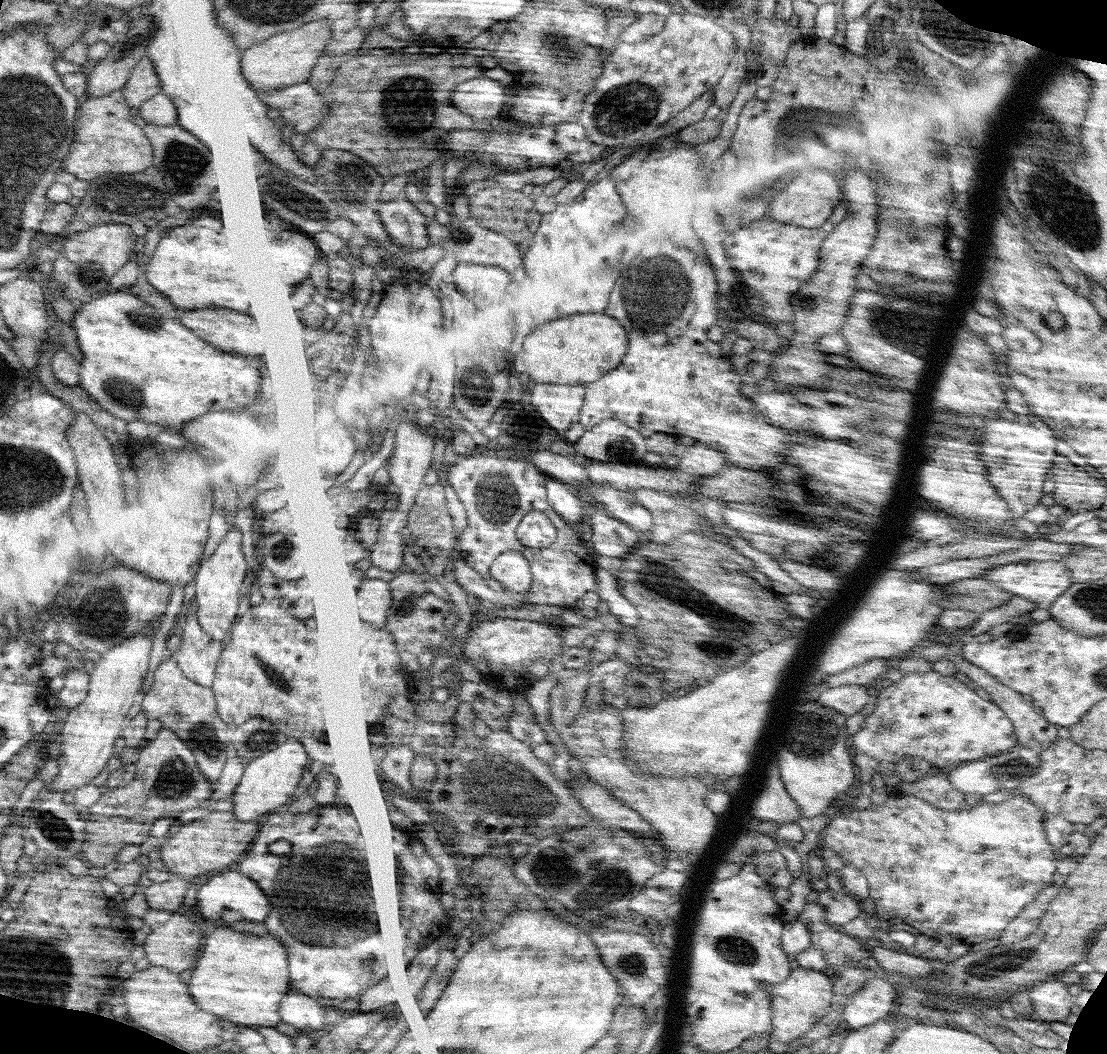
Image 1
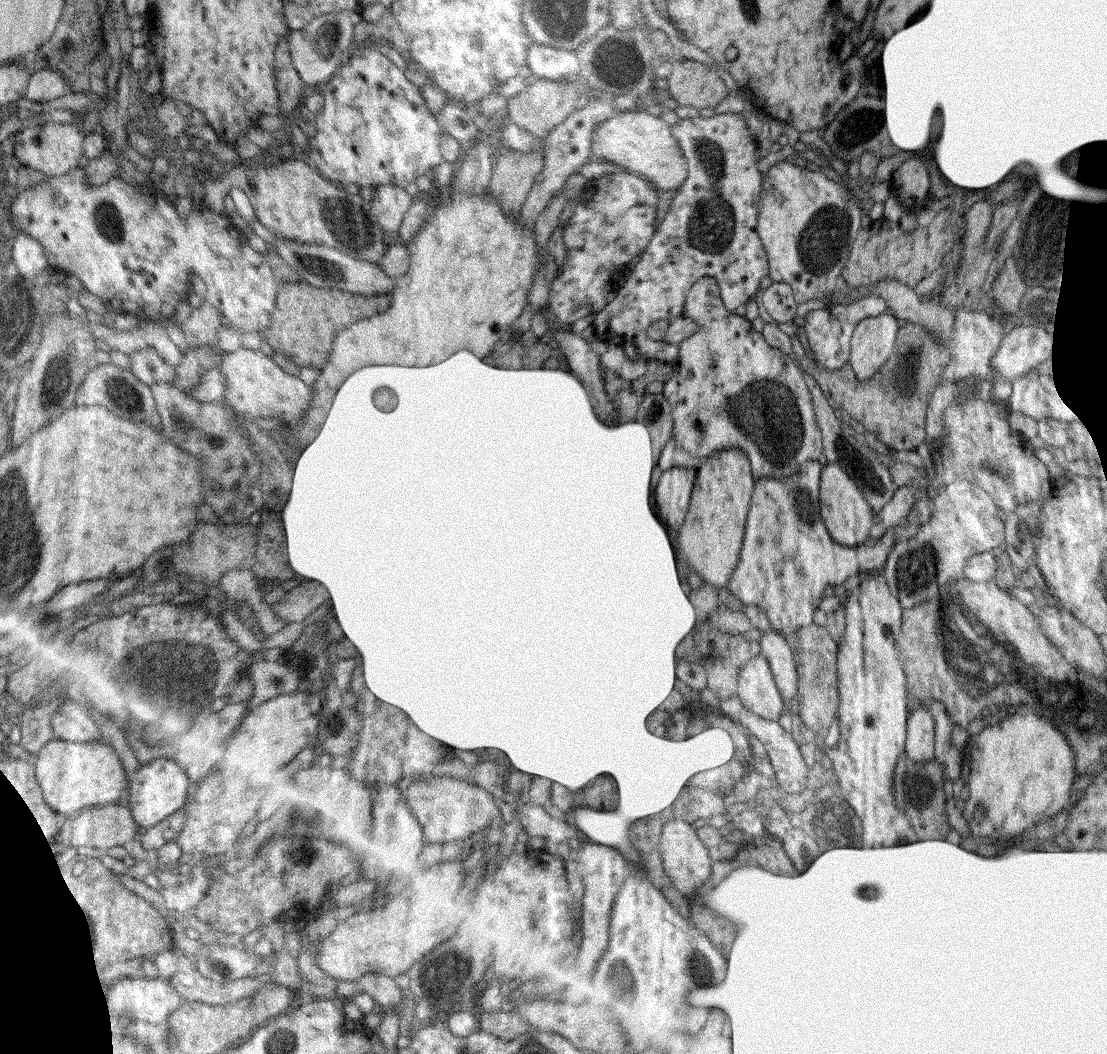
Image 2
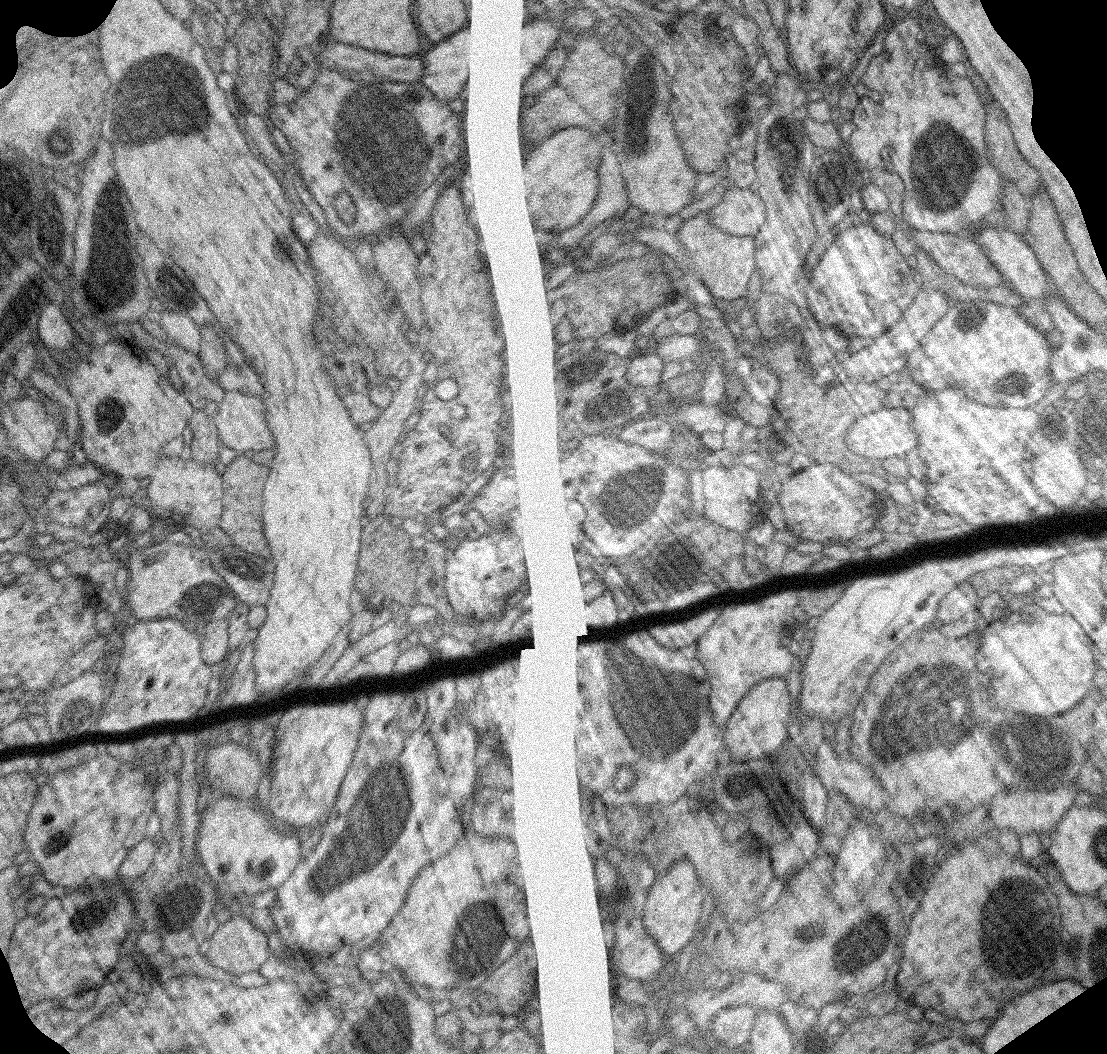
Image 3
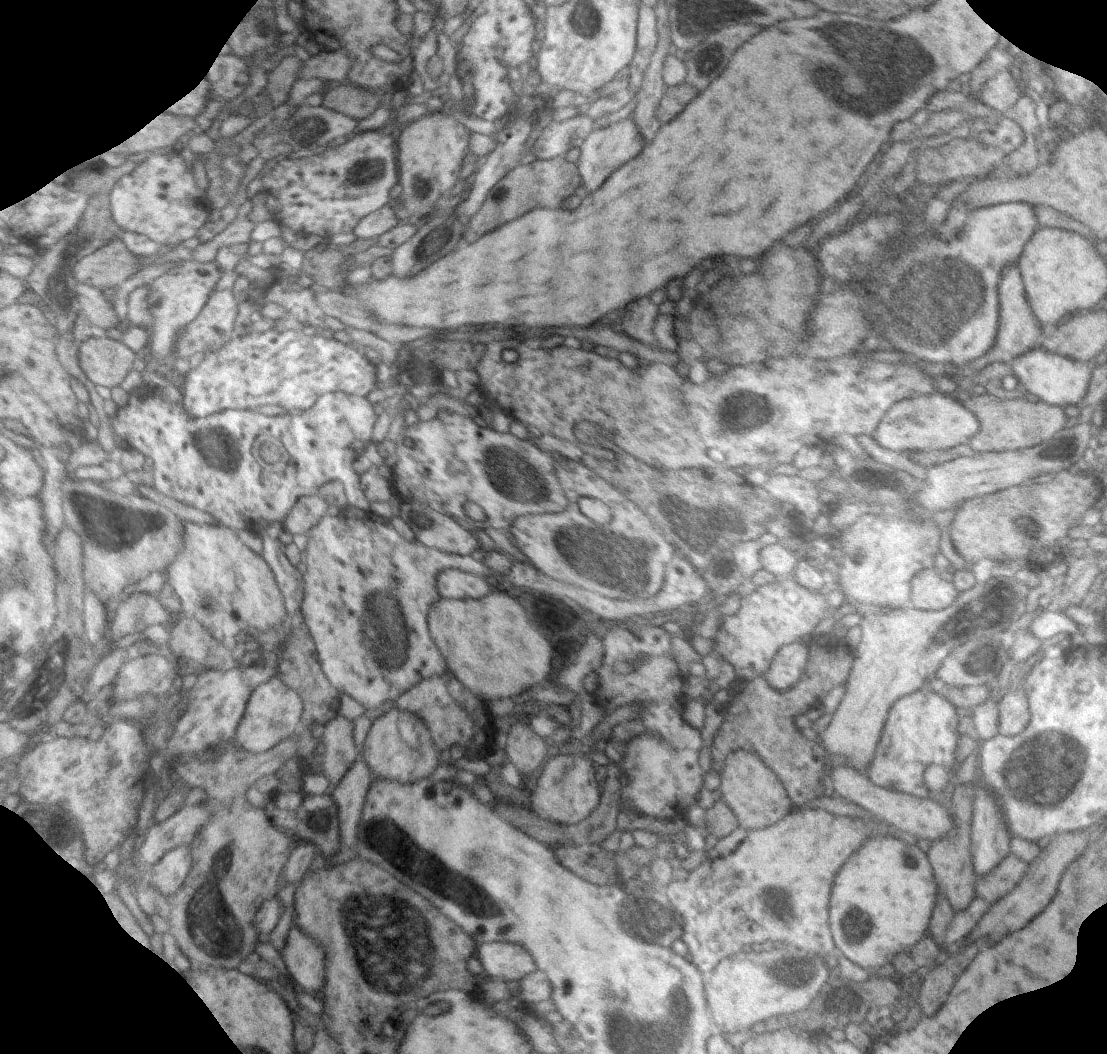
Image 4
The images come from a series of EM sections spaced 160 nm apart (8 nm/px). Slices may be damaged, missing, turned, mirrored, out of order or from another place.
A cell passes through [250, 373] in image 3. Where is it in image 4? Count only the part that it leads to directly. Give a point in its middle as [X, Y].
[650, 92]

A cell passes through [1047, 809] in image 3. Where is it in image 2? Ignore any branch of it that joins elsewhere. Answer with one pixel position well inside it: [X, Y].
[1079, 643]

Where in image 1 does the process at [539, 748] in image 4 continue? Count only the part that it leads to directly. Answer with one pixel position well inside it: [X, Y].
[468, 241]

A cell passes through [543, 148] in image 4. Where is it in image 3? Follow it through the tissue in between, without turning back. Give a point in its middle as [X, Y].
[205, 447]

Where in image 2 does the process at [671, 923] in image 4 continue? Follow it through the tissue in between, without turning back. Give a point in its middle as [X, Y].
[835, 827]

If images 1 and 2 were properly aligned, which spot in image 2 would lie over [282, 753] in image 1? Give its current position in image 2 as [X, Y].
[317, 707]

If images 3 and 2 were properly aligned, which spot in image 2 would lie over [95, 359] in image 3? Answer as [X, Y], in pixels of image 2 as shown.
[73, 258]

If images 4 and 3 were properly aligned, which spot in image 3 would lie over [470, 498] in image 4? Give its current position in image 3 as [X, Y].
[519, 579]

